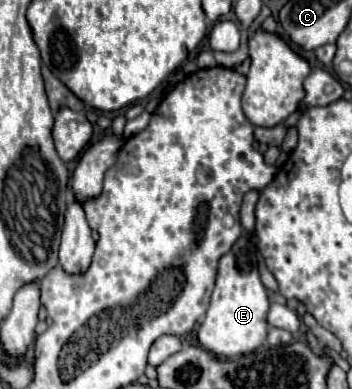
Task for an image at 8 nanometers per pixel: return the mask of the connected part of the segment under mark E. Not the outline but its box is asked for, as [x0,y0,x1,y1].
[198,234,270,356]

